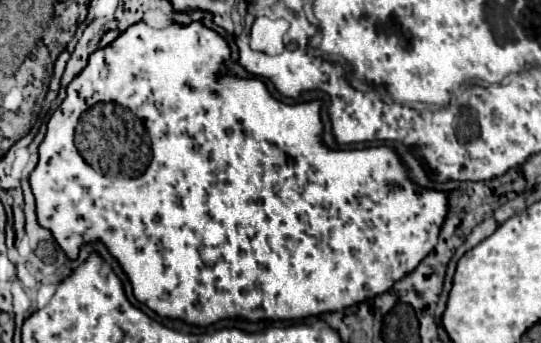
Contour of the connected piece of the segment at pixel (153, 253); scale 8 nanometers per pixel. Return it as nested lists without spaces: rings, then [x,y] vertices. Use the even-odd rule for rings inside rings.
[[[144,21],[128,27],[128,31],[124,31],[110,47],[98,49],[90,55],[86,69],[66,89],[68,97],[50,117],[46,137],[40,145],[38,165],[30,175],[38,221],[42,227],[50,227],[54,239],[58,239],[58,245],[66,251],[66,255],[70,255],[70,259],[78,257],[80,245],[94,239],[104,241],[130,277],[134,295],[140,303],[148,305],[160,317],[182,319],[202,327],[228,317],[244,317],[248,321],[304,319],[326,311],[340,311],[374,295],[386,293],[398,279],[402,279],[402,275],[414,271],[434,249],[438,231],[448,213],[448,195],[432,189],[416,193],[418,187],[408,179],[406,167],[390,147],[370,147],[362,151],[326,149],[320,143],[320,101],[286,105],[274,99],[260,79],[236,79],[230,75],[218,77],[216,73],[222,69],[222,61],[228,59],[228,55],[230,49],[226,41],[202,23],[172,23],[166,29],[152,29]],[[392,181],[398,183],[398,187],[390,187],[388,183]]]

